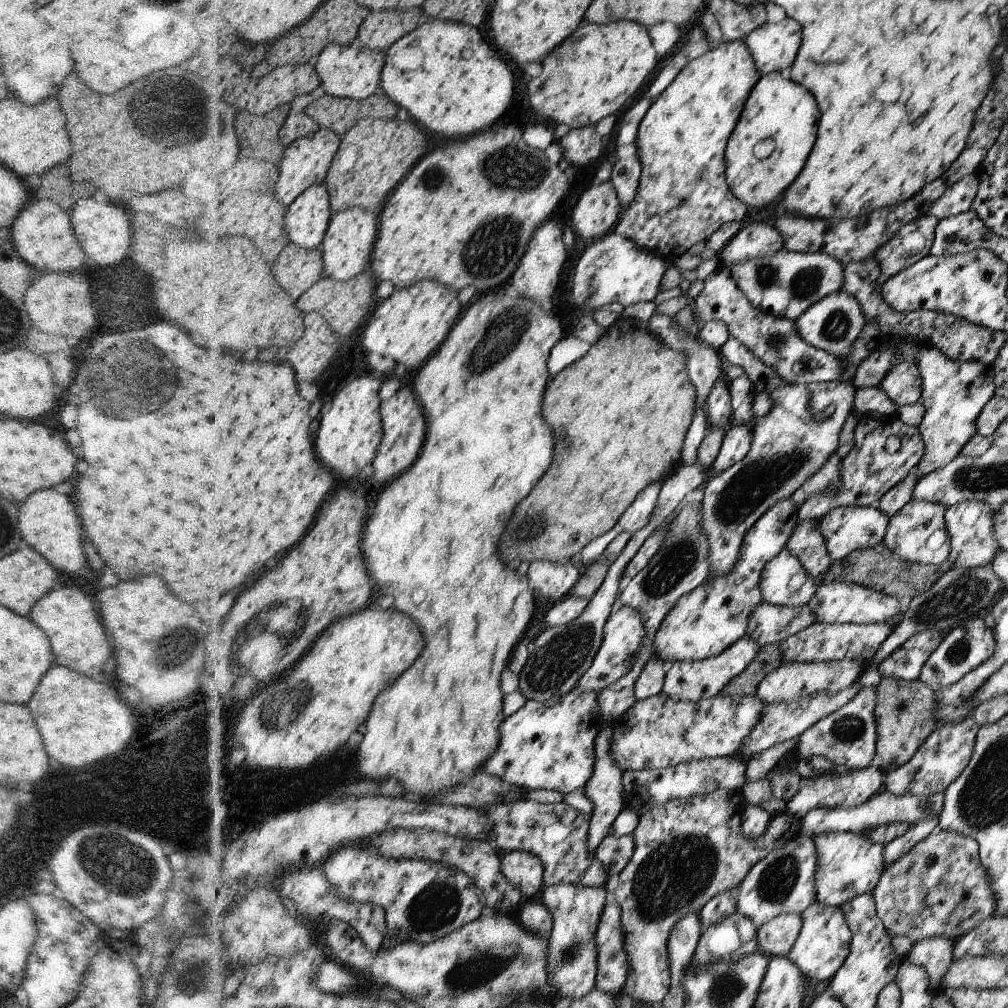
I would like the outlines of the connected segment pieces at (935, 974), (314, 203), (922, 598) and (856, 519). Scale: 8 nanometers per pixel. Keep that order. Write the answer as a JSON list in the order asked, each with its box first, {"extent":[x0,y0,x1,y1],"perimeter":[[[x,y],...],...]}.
[{"extent":[908,935,954,1000],"perimeter":[[[933,935],[926,940],[917,941],[911,948],[908,959],[922,965],[929,973],[929,984],[933,1000],[945,996],[943,980],[953,963],[954,941]]]},{"extent":[287,183,333,250],"perimeter":[[[322,183],[310,187],[289,207],[287,227],[292,242],[310,250],[322,248],[333,213],[329,185]]]},{"extent":[857,565,1005,687],"perimeter":[[[991,565],[976,568],[952,567],[945,572],[926,592],[916,595],[901,613],[901,622],[879,646],[869,663],[864,663],[862,672],[857,678],[862,687],[875,687],[881,679],[879,664],[893,650],[902,646],[913,634],[925,630],[939,630],[947,633],[962,623],[978,618],[988,613],[997,603],[1005,588],[1000,577],[993,571]]]},{"extent":[819,505,889,560],"perimeter":[[[846,505],[834,507],[819,519],[820,532],[824,534],[829,555],[832,560],[842,560],[855,550],[875,547],[883,542],[889,518],[875,505],[860,507]]]}]

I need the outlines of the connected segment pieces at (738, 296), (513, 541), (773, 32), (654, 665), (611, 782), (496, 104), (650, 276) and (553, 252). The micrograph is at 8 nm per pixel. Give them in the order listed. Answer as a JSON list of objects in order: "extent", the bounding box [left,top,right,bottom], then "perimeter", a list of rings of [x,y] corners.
[{"extent":[691,266,884,384],"perimeter":[[[721,266],[704,280],[704,287],[698,296],[691,300],[695,316],[699,324],[716,319],[726,323],[729,335],[750,349],[764,364],[774,369],[774,372],[788,384],[810,384],[815,382],[852,380],[859,364],[868,358],[884,338],[876,323],[866,321],[861,339],[853,344],[849,352],[849,362],[844,365],[833,354],[816,348],[807,342],[797,331],[797,323],[789,317],[771,315],[765,309],[758,309],[746,298],[740,290],[731,272],[726,266]]]},{"extent":[500,317,697,565],"perimeter":[[[616,317],[614,324],[608,328],[604,336],[593,344],[580,360],[576,360],[574,364],[570,364],[568,368],[564,368],[560,374],[554,376],[554,380],[550,382],[550,392],[546,392],[546,420],[550,420],[550,426],[554,428],[554,432],[558,432],[558,456],[554,456],[554,468],[550,468],[550,472],[546,472],[546,476],[542,478],[542,484],[538,484],[538,488],[534,488],[534,492],[530,492],[530,496],[522,500],[522,508],[518,508],[518,516],[514,516],[514,520],[510,520],[510,528],[506,528],[506,540],[502,540],[502,552],[500,552],[506,564],[518,558],[522,562],[550,561],[554,565],[564,565],[592,539],[605,535],[630,508],[637,498],[636,494],[642,488],[646,488],[650,482],[664,482],[680,465],[681,450],[696,408],[697,389],[689,380],[686,354],[667,347],[659,338],[660,336],[654,336],[648,331],[646,323]]]},{"extent":[744,16,801,76],"perimeter":[[[787,16],[779,22],[764,23],[744,41],[752,52],[757,72],[763,76],[791,66],[801,44],[800,36],[800,24]]]},{"extent":[634,654,669,700],"perimeter":[[[652,654],[644,665],[640,676],[636,679],[634,685],[636,700],[662,692],[668,666],[669,664],[657,654]]]},{"extent":[583,726,626,857],"perimeter":[[[607,726],[602,728],[600,734],[597,736],[597,762],[595,764],[593,776],[583,787],[584,794],[588,797],[590,802],[593,802],[593,809],[587,822],[589,825],[589,851],[593,857],[598,855],[602,840],[611,832],[612,823],[626,804],[624,802],[624,794],[622,793],[621,780],[623,772],[621,768],[618,768],[618,765],[614,762],[613,756],[609,753],[611,751],[611,736],[612,731]]]},{"extent":[381,19,514,137],"perimeter":[[[426,19],[423,24],[410,34],[402,37],[388,50],[387,63],[383,72],[381,86],[389,97],[400,106],[404,106],[410,113],[411,119],[422,122],[424,128],[444,134],[444,136],[470,137],[476,132],[482,132],[492,126],[512,104],[514,96],[514,74],[508,70],[504,58],[492,50],[484,38],[478,34],[476,28],[466,26],[458,21],[442,19]]]},{"extent":[572,231,669,315],"perimeter":[[[616,231],[606,233],[606,236],[589,245],[580,256],[572,278],[575,303],[584,313],[592,315],[614,302],[626,308],[653,301],[656,294],[661,292],[661,278],[669,267],[662,257],[640,248],[636,242]]]},{"extent":[510,217,566,298],"perimeter":[[[552,217],[534,232],[529,240],[526,258],[522,260],[522,264],[518,264],[518,272],[514,272],[514,280],[511,280],[510,283],[517,288],[520,297],[548,298],[556,288],[556,282],[558,282],[564,262],[566,262],[566,248],[562,242],[562,230]]]}]

